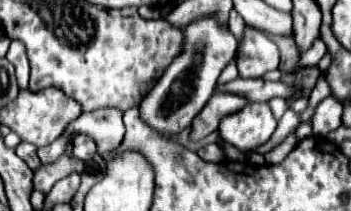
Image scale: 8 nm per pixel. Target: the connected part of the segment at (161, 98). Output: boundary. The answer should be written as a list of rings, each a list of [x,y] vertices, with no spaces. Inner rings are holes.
[[[214,17],[194,19],[182,29],[182,33],[184,43],[180,53],[172,59],[172,63],[168,65],[168,69],[164,71],[152,93],[142,101],[142,117],[158,131],[172,135],[192,125],[192,119],[208,103],[220,73],[230,61],[234,61],[238,49],[238,41],[228,29],[228,25],[224,25]]]

